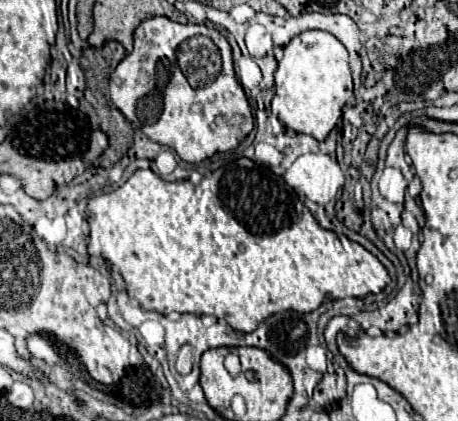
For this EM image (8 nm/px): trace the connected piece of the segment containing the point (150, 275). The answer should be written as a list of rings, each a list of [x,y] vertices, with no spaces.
[[[239,158],[227,166],[221,166],[219,170],[211,172],[201,180],[201,184],[191,184],[189,180],[179,182],[167,182],[161,176],[157,176],[153,170],[137,170],[121,188],[109,194],[101,194],[89,200],[89,226],[99,230],[99,240],[103,248],[103,258],[111,264],[117,264],[121,270],[121,276],[127,284],[127,294],[135,298],[145,310],[169,314],[169,312],[191,312],[191,314],[211,314],[217,318],[223,318],[233,330],[239,332],[253,332],[261,322],[265,322],[271,314],[293,310],[293,312],[313,312],[317,310],[325,300],[341,300],[347,296],[363,298],[367,294],[379,294],[389,284],[389,272],[387,268],[361,244],[348,239],[345,235],[337,235],[331,230],[323,230],[311,212],[305,208],[305,204],[299,200],[295,190],[287,186],[287,182],[281,176],[275,176],[265,166],[255,164],[253,160]]]

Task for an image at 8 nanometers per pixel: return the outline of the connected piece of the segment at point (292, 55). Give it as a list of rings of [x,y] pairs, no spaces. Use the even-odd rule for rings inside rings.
[[[307,30],[285,46],[285,56],[275,72],[275,96],[271,100],[273,114],[289,128],[325,140],[341,118],[341,108],[353,96],[353,80],[349,54],[345,46],[329,32]]]

